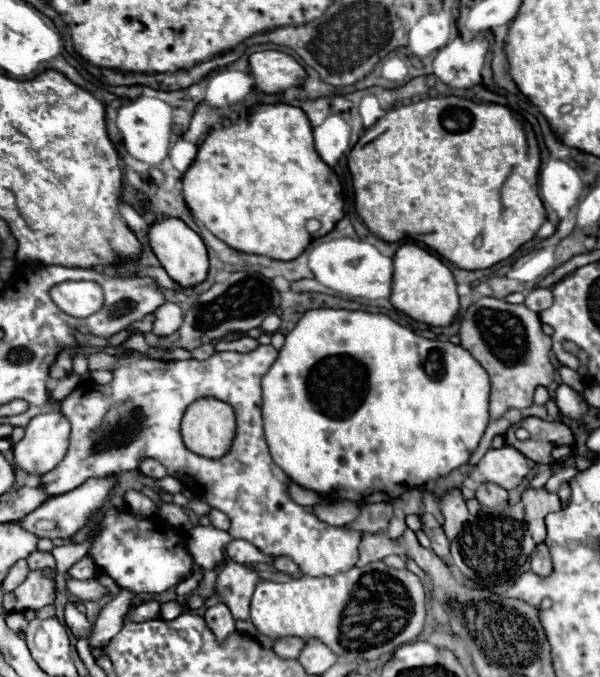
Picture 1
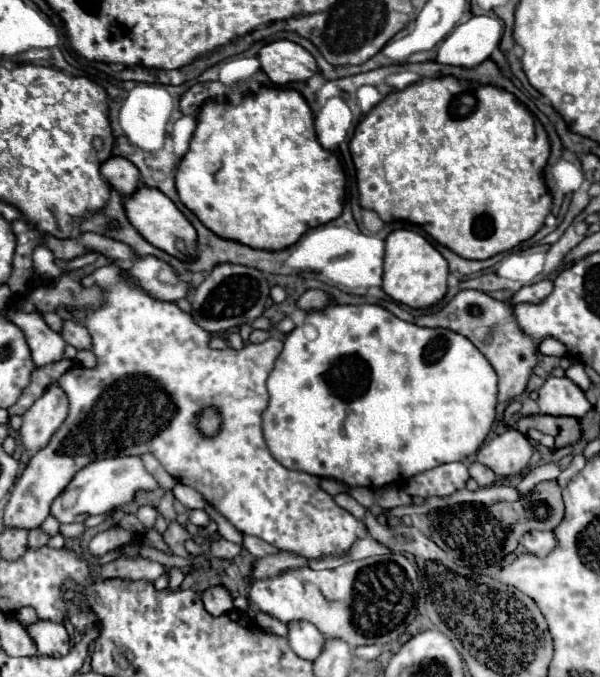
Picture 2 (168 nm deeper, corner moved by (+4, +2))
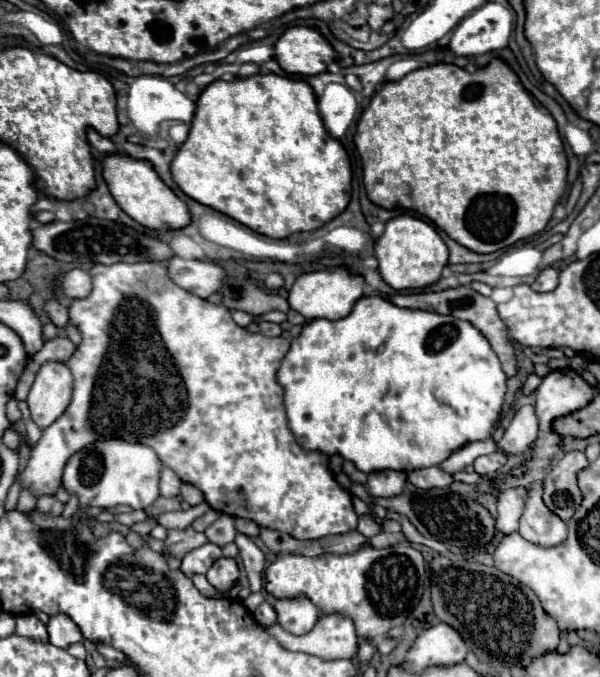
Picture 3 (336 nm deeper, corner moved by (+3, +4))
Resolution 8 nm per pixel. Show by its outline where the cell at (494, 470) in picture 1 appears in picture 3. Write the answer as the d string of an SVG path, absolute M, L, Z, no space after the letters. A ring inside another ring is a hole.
M523 406L517 410L517 414L511 420L509 428L505 430L503 438L497 442L495 452L503 452L507 456L523 454L537 440L537 434L539 434L539 424L537 424L537 416L535 416L535 408Z

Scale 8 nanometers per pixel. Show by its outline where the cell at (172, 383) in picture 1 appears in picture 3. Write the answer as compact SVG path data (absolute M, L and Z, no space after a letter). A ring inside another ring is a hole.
M135 262L135 264L95 264L91 270L91 280L93 280L93 290L89 296L85 298L75 298L69 306L69 316L71 322L79 328L81 332L81 346L75 350L75 354L69 358L67 366L73 374L75 380L75 388L73 388L73 400L67 406L65 414L55 420L49 428L43 430L41 440L35 444L35 448L31 450L27 468L19 474L19 484L21 488L27 488L35 498L41 496L51 496L59 490L61 486L61 476L63 470L69 462L69 458L95 444L101 438L121 438L125 442L139 442L145 446L151 446L159 460L169 466L183 482L189 482L193 486L197 486L207 504L223 514L229 514L233 518L245 518L255 522L259 528L269 528L269 530L279 530L285 532L297 540L317 540L317 538L325 538L325 536L335 536L335 534L347 534L353 532L357 528L357 514L353 510L353 502L347 490L339 488L339 484L335 482L333 474L329 474L327 462L329 458L319 454L319 452L303 452L293 434L287 428L287 416L283 422L283 388L277 384L275 374L279 368L281 358L287 354L289 350L289 340L287 338L267 338L263 334L249 334L245 328L237 326L231 318L231 312L227 308L221 308L221 304L211 304L207 300L201 300L197 296L193 296L191 292L185 292L183 288L177 288L177 284L173 284L165 272L163 264L153 264L153 262Z

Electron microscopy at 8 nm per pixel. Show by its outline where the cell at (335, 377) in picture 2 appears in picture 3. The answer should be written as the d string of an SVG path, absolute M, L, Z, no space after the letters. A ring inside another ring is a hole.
M371 296L371 298L359 298L351 310L349 316L341 320L325 320L325 318L315 318L307 322L301 330L301 334L291 342L289 352L283 356L279 372L277 372L277 382L283 388L283 404L289 420L289 430L295 436L297 444L303 450L309 452L321 452L325 456L341 456L343 460L349 460L355 464L357 470L371 474L379 470L399 470L399 472L413 472L417 468L429 468L429 466L439 466L445 462L453 452L463 448L465 444L487 440L491 436L491 430L499 418L503 398L505 398L505 374L501 370L501 364L491 350L489 342L481 332L477 332L469 322L463 320L453 320L453 316L441 316L435 312L421 312L421 310L405 310L397 308L395 304L383 300L381 296Z

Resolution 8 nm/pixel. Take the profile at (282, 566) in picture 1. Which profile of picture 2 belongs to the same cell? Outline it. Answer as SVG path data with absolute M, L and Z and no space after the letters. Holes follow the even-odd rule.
M244 536L244 548L256 558L262 558L262 556L276 552L276 548L272 544L268 544L268 542L264 542L262 538L256 538L256 536Z

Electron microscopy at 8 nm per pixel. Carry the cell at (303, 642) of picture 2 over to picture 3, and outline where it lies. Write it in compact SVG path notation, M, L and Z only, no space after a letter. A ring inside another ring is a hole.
M275 600L275 608L279 626L293 636L311 632L319 620L319 612L309 600Z

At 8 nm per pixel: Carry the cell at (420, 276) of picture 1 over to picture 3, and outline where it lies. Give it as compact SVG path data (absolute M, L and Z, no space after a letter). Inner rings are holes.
M401 214L385 224L383 236L375 242L375 256L379 260L381 278L393 290L421 290L441 278L441 270L447 266L449 260L449 250L431 224Z

